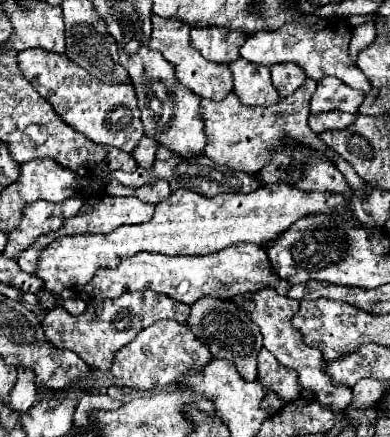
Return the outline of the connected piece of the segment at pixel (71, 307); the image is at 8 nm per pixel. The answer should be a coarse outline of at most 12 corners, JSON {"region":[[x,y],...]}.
{"region":[[59,299],[71,315],[81,315],[87,307],[83,299]]}

